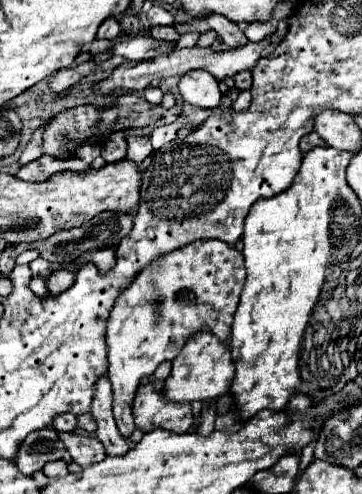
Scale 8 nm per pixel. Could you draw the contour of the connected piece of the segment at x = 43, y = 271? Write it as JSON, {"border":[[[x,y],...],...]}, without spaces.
{"border":[[[36,258],[34,262],[30,262],[30,270],[32,270],[32,276],[38,276],[38,278],[48,278],[52,274],[52,268],[44,258]]]}

